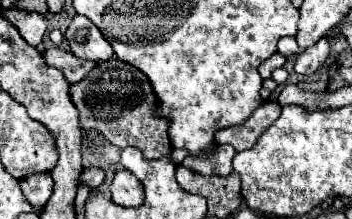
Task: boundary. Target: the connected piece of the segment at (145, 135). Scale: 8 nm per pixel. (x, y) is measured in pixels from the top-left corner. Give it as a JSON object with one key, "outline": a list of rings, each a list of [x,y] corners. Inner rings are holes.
{"outline":[[[107,59],[107,61],[101,61],[97,63],[89,75],[85,79],[81,79],[79,83],[71,85],[69,87],[71,91],[71,99],[79,111],[79,123],[83,129],[97,129],[103,133],[105,139],[109,139],[113,145],[117,145],[119,149],[125,149],[125,147],[137,147],[143,151],[143,155],[147,159],[161,159],[163,155],[169,153],[169,137],[167,137],[167,127],[169,127],[169,121],[167,119],[157,119],[153,115],[155,111],[155,95],[153,95],[153,89],[147,81],[147,77],[131,67],[129,63],[123,63],[119,59]]]}

